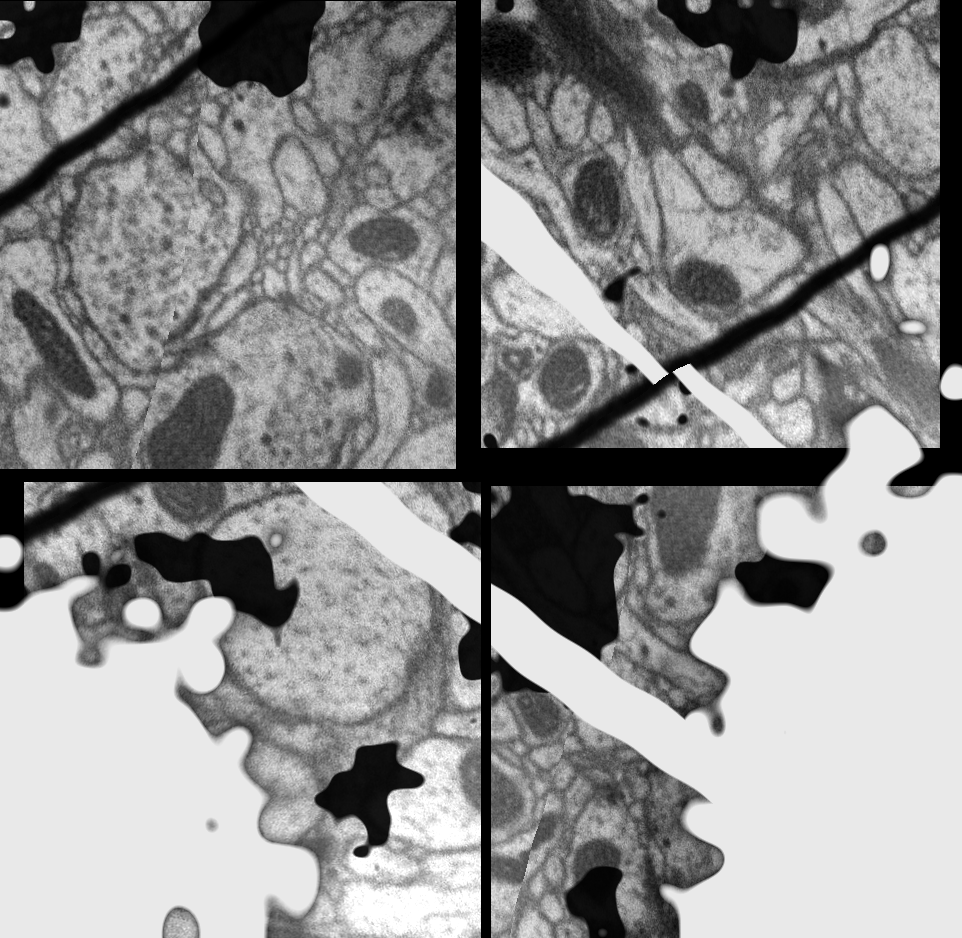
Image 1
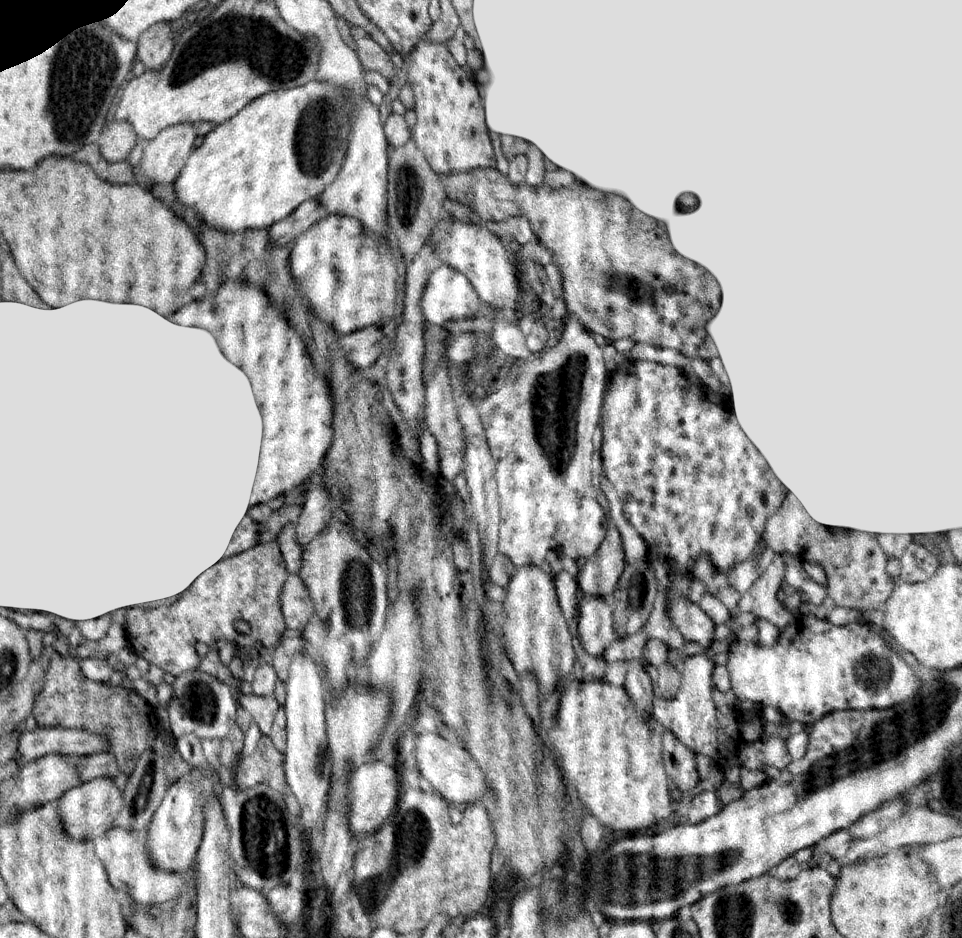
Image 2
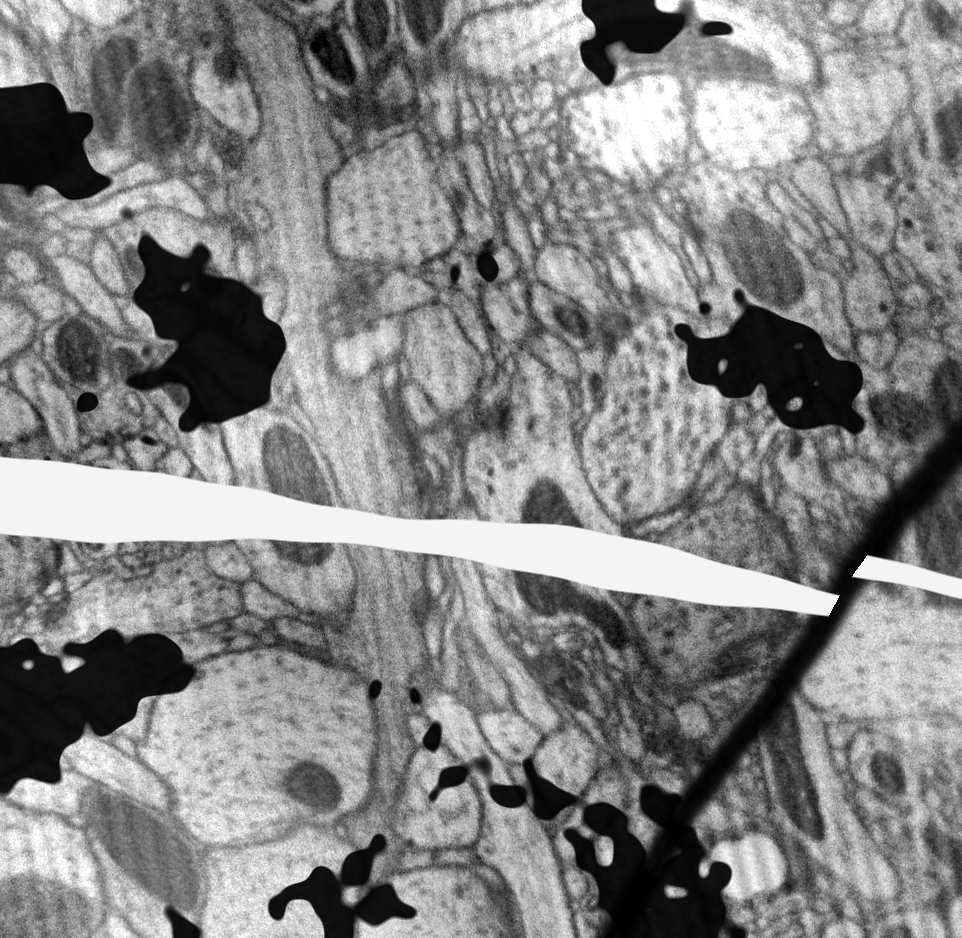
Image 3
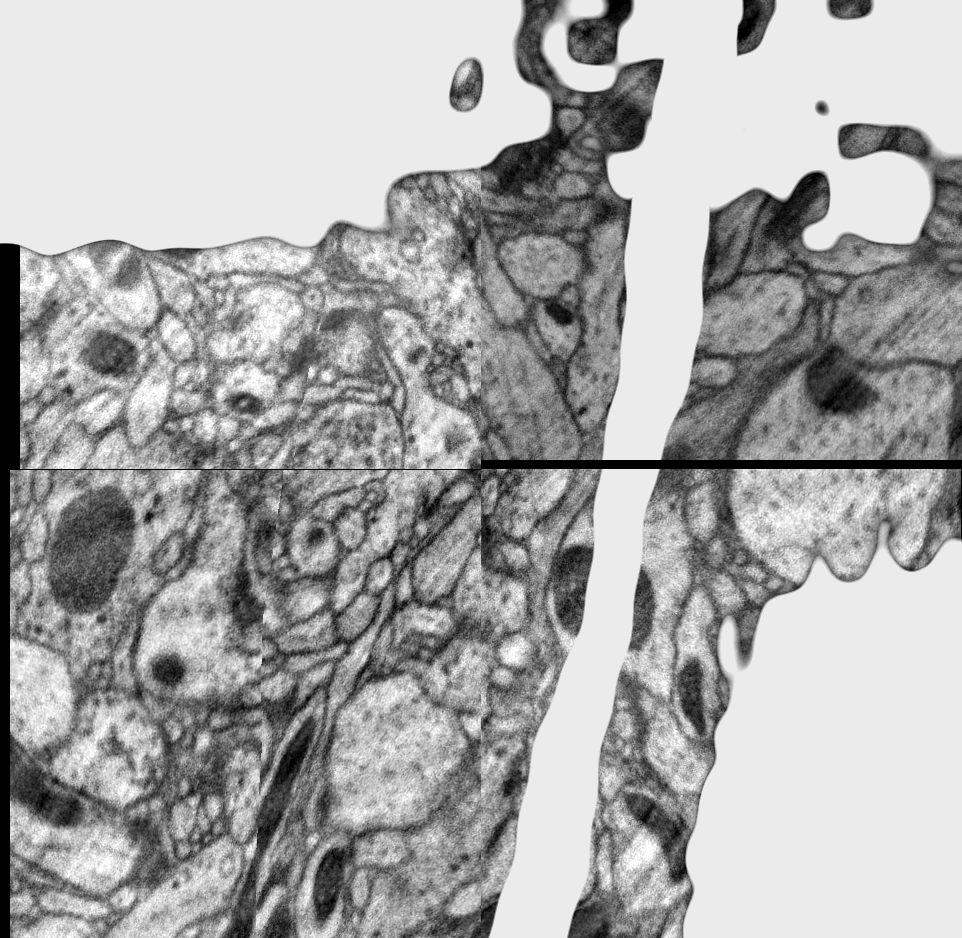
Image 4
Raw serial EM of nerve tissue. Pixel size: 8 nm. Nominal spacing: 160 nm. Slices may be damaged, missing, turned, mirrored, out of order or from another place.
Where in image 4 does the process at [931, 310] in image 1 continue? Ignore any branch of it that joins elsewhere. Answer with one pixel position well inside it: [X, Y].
[442, 442]

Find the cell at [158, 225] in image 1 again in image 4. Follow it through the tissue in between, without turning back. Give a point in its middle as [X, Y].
[351, 450]

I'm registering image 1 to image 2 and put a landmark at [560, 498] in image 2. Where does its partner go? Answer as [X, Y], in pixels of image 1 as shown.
[21, 292]

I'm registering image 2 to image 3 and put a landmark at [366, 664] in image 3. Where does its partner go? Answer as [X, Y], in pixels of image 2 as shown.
[330, 441]

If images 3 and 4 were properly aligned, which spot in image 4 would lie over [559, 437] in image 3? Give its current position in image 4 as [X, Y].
[397, 484]

